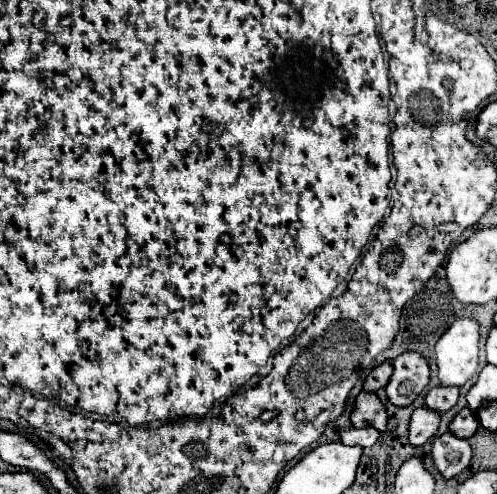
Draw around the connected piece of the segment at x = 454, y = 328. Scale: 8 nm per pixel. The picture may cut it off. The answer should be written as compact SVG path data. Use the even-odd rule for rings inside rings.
M459 318L437 340L437 368L441 386L463 386L477 372L479 322Z

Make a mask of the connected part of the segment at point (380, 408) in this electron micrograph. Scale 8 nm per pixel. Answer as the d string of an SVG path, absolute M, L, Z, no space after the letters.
M361 392L357 396L355 410L351 414L351 422L355 428L373 426L381 432L387 428L387 412L385 412L385 406L381 404L381 400L377 398L377 394Z

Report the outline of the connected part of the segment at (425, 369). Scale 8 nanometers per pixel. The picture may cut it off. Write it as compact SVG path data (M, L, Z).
M403 352L393 360L393 376L385 386L389 402L409 406L429 384L429 364L419 352Z

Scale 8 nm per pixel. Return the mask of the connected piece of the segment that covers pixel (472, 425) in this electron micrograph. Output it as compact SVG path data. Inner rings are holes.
M463 408L449 424L449 430L461 438L471 438L477 432L477 428L479 428L479 418L469 408Z

